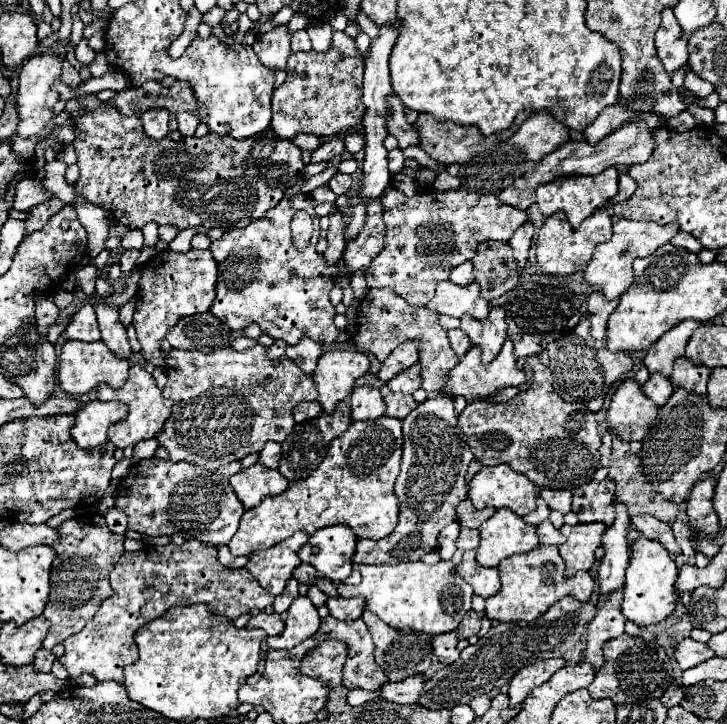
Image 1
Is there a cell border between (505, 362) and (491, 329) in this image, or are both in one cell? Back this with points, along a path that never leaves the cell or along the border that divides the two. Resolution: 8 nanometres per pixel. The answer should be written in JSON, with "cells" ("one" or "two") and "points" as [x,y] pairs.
{"cells":"two","points":[[472,345],[480,346],[480,351],[482,351],[481,360],[483,364],[489,364],[489,362],[492,362],[497,357],[505,340],[509,337]]}

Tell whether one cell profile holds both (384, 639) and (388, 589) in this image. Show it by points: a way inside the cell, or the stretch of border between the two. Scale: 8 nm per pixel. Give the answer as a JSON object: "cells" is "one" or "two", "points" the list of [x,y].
{"cells":"two","points":[[366,609],[374,612],[381,620],[384,620],[393,628],[426,632],[432,635],[432,637]]}

